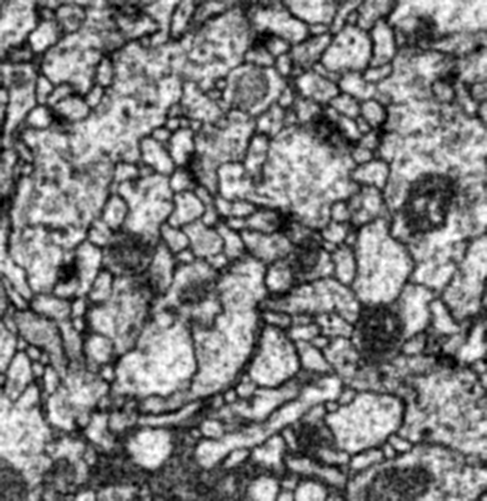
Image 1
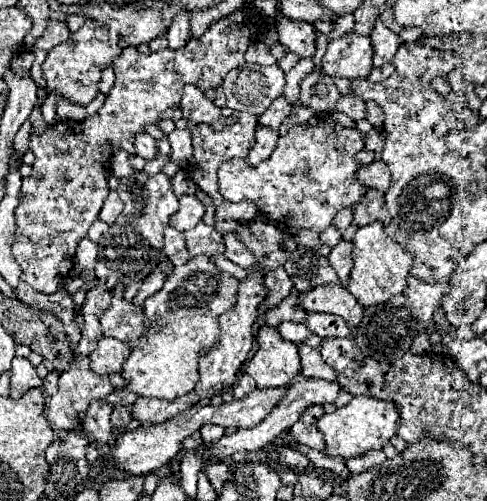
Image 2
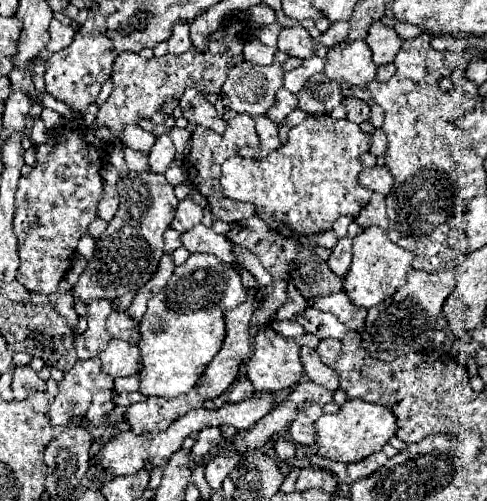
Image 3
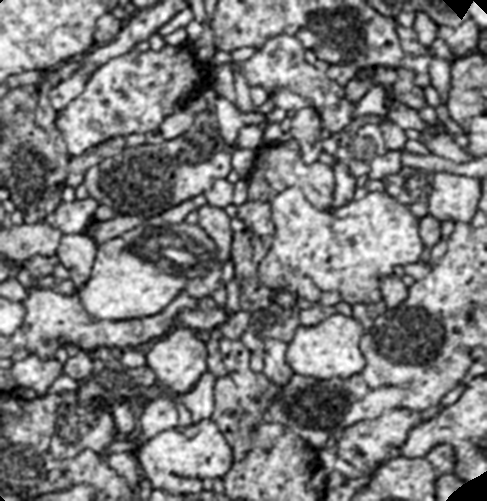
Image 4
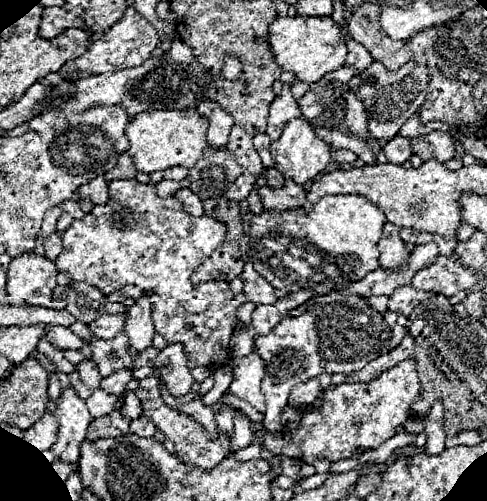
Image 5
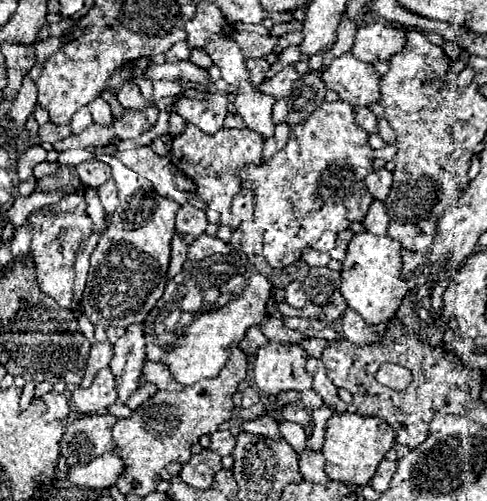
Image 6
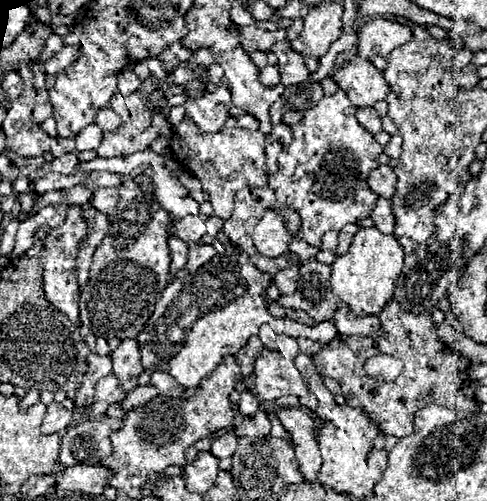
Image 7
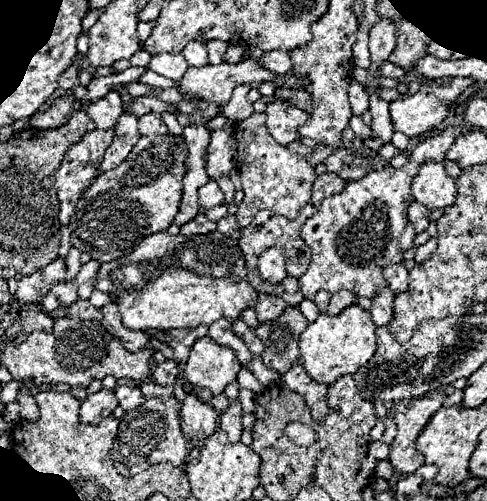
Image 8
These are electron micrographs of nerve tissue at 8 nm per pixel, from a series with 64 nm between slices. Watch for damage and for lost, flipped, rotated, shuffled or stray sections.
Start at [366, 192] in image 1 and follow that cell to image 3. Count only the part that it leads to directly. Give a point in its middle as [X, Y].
[374, 213]

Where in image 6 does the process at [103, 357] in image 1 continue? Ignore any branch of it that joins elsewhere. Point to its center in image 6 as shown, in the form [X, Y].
[155, 374]

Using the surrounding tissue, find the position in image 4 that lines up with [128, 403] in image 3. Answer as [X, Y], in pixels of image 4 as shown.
[47, 283]

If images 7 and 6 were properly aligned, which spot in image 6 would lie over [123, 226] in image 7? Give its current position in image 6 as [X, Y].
[124, 221]

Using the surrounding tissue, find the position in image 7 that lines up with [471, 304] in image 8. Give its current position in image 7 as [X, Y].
[461, 170]

